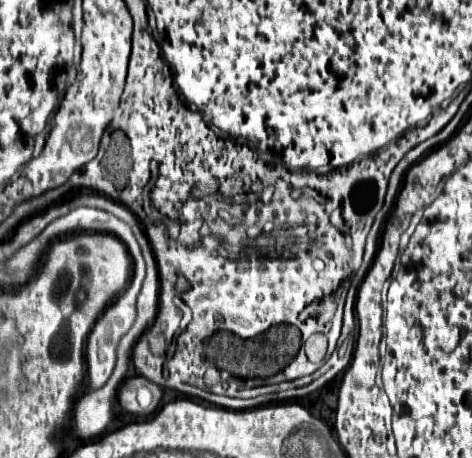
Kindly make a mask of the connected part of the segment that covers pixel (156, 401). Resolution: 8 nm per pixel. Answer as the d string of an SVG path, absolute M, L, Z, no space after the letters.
M127 377L119 387L117 401L127 413L148 416L158 409L162 396L162 388L145 377Z

